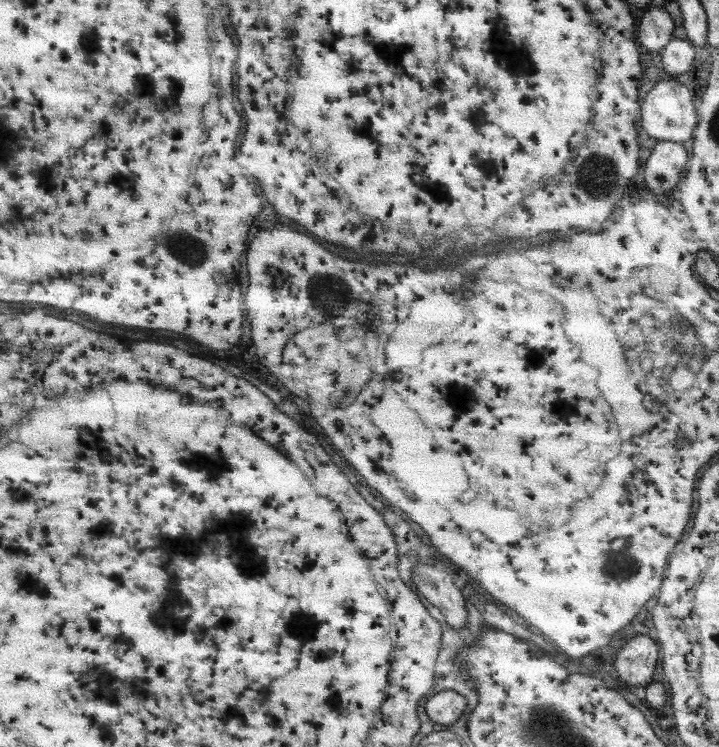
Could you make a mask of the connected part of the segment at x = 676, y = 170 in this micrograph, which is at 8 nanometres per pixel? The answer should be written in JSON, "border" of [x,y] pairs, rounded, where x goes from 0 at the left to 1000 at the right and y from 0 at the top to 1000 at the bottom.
{"border":[[[914,190],[894,222],[897,249],[908,260],[933,257],[944,244],[955,217],[955,203],[939,190]]]}

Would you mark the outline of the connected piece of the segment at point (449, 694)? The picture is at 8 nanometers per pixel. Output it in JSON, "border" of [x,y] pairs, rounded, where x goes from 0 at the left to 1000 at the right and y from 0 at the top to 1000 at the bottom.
{"border":[[[619,924],[606,928],[592,942],[592,954],[613,971],[636,967],[650,950],[650,933],[634,924]]]}

